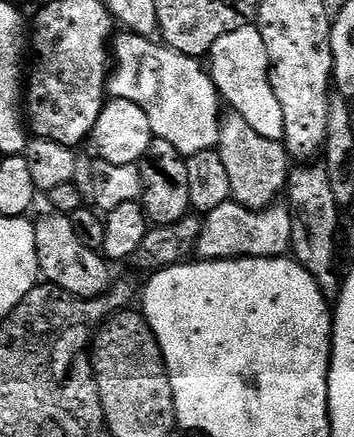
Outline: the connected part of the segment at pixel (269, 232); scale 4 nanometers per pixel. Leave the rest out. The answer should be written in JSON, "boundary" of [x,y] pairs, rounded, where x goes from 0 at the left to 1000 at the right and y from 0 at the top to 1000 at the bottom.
{"boundary":[[[667,462],[616,471],[607,481],[576,487],[554,584],[573,595],[684,595],[686,590],[805,586],[828,563],[825,506],[816,478],[805,471],[749,476],[740,485],[712,485]]]}

